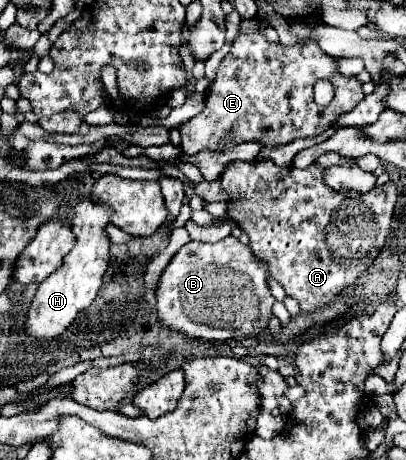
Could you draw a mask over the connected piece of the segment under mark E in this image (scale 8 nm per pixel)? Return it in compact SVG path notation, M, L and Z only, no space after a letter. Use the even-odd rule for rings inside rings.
M260 31L240 33L232 45L230 55L226 55L218 67L214 83L206 91L206 107L192 121L186 121L180 127L182 133L182 149L186 155L196 155L204 149L208 151L226 151L246 141L264 141L270 147L290 143L298 137L314 137L330 127L338 115L354 109L358 101L362 101L362 83L356 77L346 77L338 71L338 59L326 55L314 37L306 37L296 45L284 47L280 43L270 43ZM320 79L328 79L334 85L332 103L322 109L314 103L312 89Z

